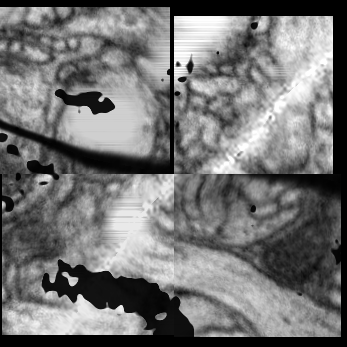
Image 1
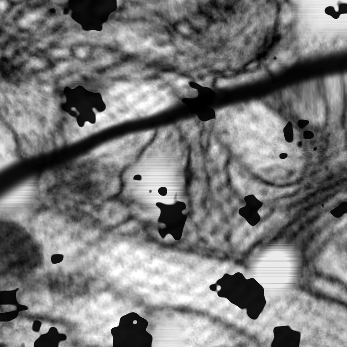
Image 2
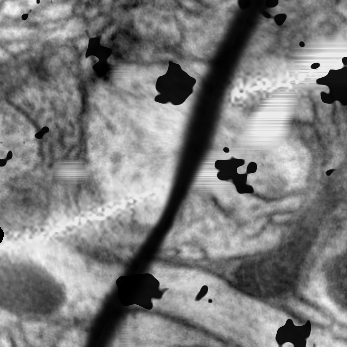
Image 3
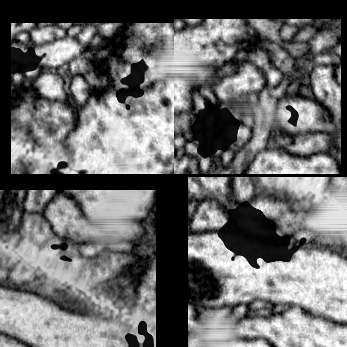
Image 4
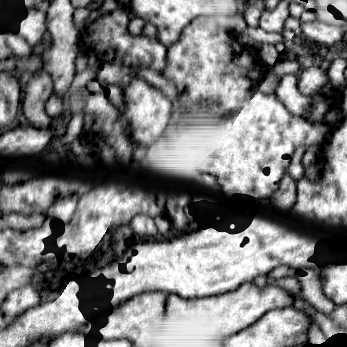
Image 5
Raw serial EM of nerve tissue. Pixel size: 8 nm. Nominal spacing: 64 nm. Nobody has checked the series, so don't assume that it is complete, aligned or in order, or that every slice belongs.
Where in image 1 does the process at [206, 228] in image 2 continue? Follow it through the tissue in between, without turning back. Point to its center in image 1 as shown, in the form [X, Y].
[211, 192]

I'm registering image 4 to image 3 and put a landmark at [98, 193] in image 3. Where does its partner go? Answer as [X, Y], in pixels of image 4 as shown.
[252, 182]

